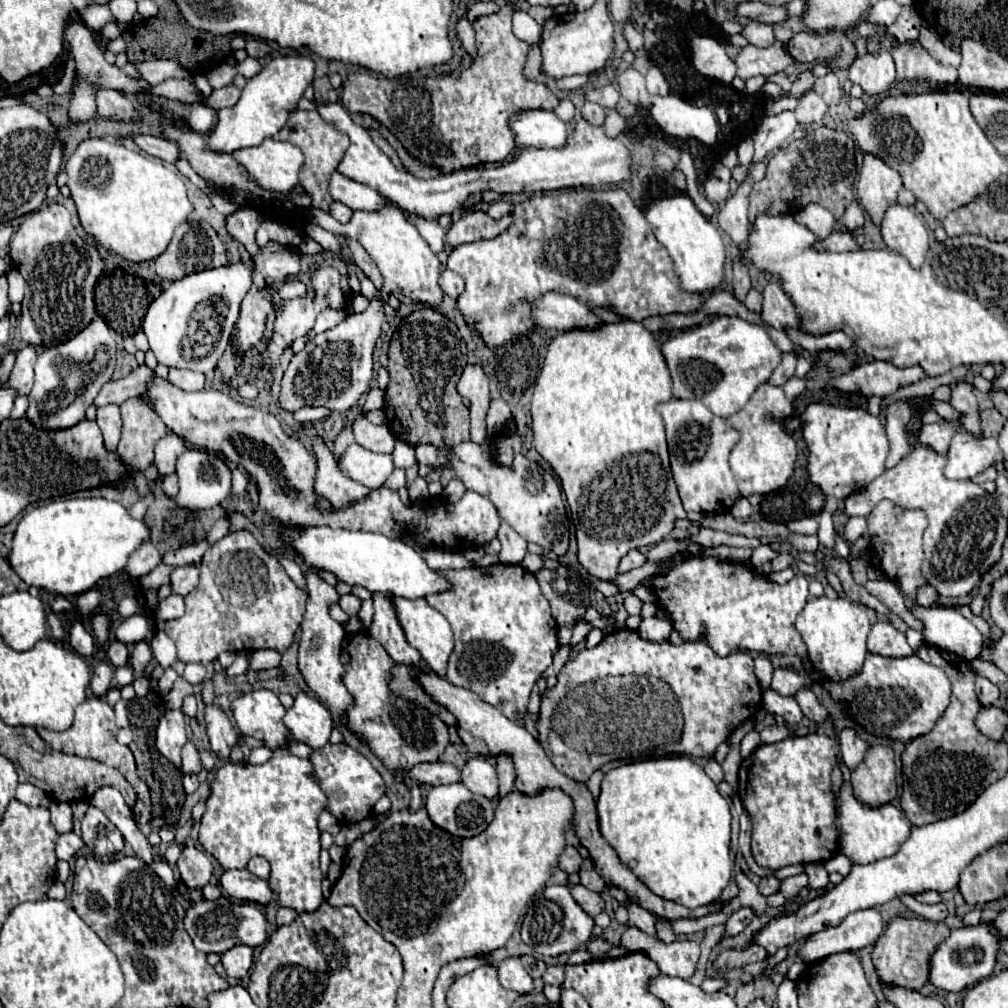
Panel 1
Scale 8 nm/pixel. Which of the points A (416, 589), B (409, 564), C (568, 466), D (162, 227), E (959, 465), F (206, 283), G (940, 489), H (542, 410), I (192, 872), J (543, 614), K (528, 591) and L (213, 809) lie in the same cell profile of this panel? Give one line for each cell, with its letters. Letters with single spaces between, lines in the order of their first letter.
A B
C H
D
E
F
G
I
J K
L

